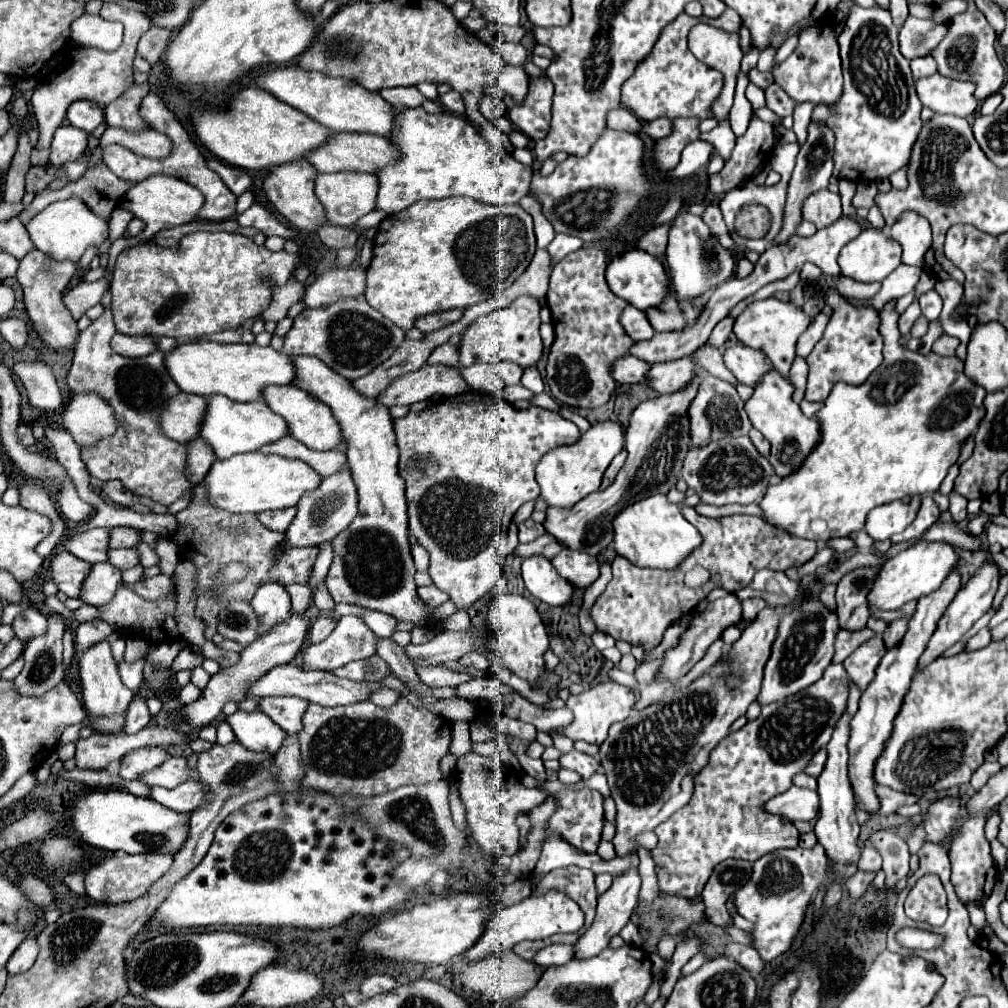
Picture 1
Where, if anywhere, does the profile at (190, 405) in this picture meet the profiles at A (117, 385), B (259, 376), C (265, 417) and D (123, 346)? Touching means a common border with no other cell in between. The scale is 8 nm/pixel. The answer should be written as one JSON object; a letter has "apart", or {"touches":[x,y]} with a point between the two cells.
{"A":{"touches":[158,424]},"B":{"touches":[192,393]},"C":{"touches":[202,416]},"D":"apart"}

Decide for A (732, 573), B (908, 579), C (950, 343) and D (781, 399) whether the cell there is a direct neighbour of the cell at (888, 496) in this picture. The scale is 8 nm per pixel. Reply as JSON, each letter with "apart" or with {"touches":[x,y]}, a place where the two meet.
{"A":{"touches":[791,534]},"B":"apart","C":{"touches":[942,354]},"D":{"touches":[811,453]}}

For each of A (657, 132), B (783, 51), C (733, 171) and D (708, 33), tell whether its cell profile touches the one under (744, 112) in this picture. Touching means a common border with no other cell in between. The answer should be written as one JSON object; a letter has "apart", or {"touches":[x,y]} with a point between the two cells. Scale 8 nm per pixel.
{"A":"apart","B":"apart","C":{"touches":[747,125]},"D":{"touches":[733,94]}}

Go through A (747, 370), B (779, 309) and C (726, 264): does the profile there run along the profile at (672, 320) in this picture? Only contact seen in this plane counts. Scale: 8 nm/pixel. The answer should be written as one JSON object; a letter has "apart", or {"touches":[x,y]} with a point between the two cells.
{"A":"apart","B":"apart","C":{"touches":[676,300]}}

